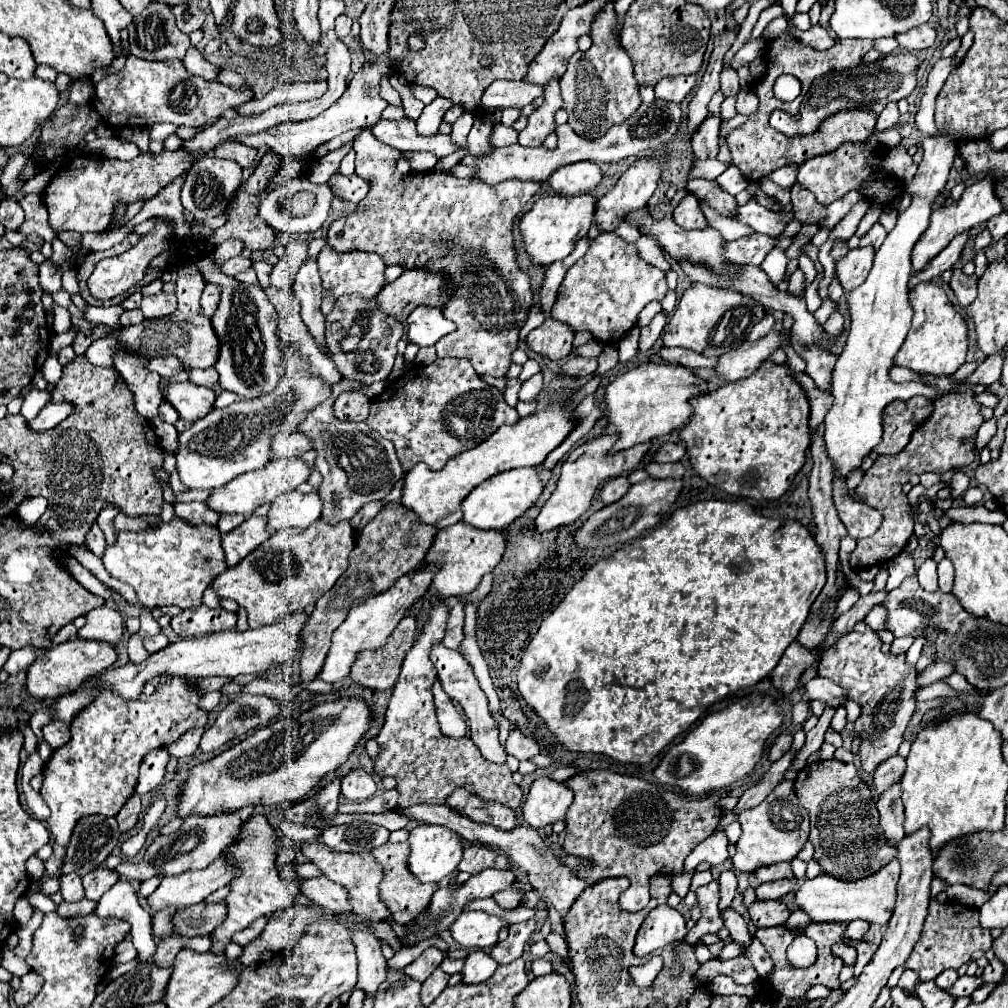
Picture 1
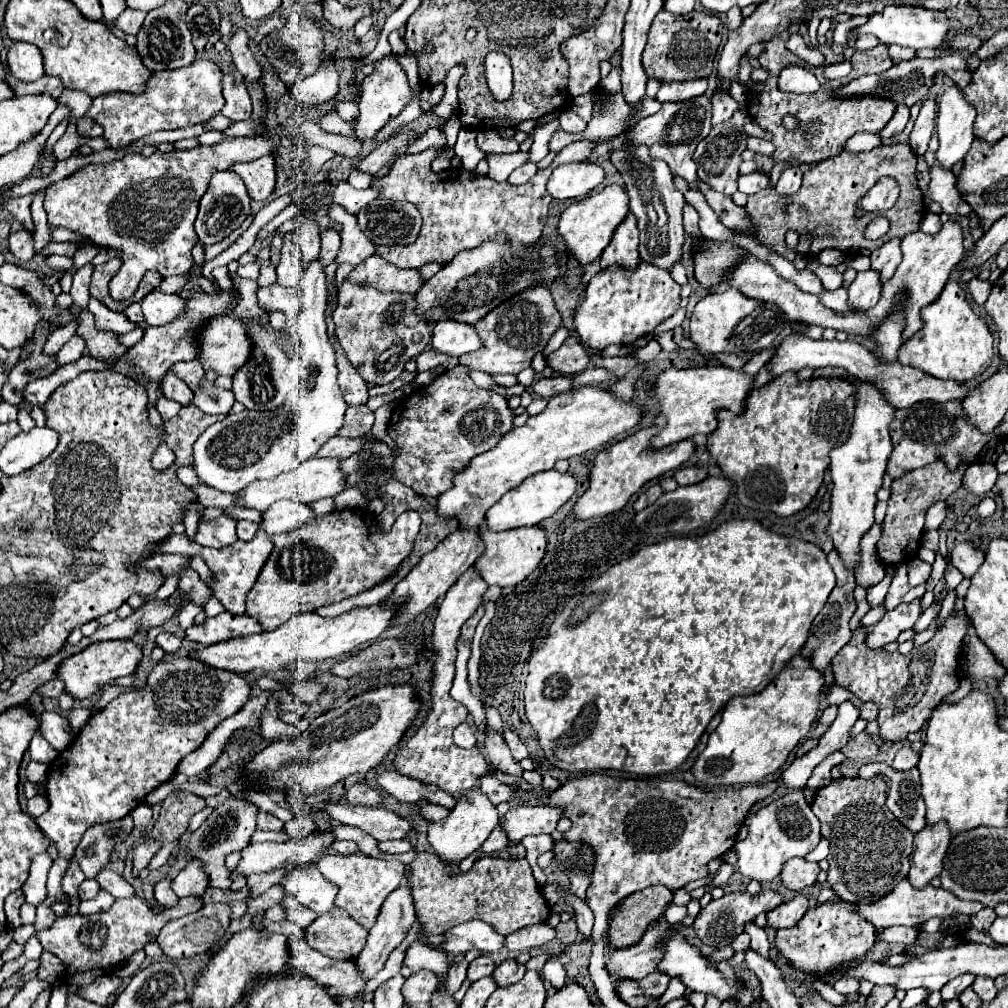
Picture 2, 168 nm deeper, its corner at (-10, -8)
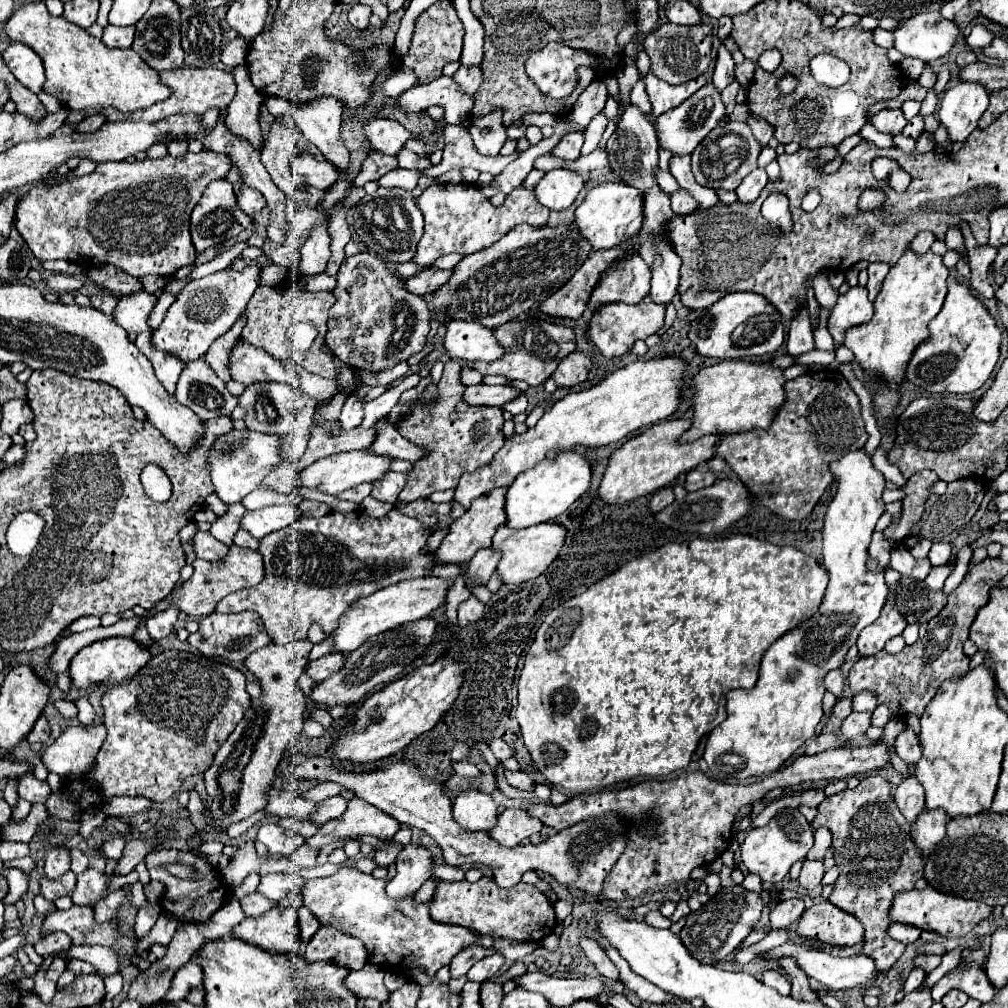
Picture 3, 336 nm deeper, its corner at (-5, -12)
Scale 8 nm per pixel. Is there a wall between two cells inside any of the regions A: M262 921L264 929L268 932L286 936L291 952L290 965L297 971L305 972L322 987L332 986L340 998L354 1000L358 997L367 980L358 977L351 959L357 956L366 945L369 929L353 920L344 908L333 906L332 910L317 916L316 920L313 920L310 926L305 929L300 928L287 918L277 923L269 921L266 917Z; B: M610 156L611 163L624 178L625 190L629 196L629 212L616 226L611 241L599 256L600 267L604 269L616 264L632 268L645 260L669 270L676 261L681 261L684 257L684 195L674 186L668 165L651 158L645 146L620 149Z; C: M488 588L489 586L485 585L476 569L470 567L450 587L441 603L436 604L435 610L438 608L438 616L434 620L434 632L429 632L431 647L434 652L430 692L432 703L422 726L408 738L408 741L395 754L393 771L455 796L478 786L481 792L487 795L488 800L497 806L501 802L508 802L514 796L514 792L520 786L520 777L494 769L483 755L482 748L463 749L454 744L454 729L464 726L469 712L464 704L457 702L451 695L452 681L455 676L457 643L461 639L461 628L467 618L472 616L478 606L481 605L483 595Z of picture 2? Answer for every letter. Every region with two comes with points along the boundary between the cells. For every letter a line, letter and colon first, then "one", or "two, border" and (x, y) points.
A: two, border (305, 929), (304, 940), (314, 949), (330, 958), (350, 960)
B: two, border (629, 211), (635, 215), (637, 221), (637, 250), (641, 259)
C: two, border (478, 785), (479, 780), (484, 775), (493, 775), (516, 789)

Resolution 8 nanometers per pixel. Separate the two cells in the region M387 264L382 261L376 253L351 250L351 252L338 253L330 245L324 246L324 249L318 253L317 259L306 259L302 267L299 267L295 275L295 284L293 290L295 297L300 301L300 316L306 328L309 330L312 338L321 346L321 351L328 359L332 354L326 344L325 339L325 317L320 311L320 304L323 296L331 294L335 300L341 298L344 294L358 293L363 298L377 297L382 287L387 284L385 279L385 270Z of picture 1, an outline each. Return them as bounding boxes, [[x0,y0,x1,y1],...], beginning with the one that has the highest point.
[[317,245,387,300],[293,259,332,359]]

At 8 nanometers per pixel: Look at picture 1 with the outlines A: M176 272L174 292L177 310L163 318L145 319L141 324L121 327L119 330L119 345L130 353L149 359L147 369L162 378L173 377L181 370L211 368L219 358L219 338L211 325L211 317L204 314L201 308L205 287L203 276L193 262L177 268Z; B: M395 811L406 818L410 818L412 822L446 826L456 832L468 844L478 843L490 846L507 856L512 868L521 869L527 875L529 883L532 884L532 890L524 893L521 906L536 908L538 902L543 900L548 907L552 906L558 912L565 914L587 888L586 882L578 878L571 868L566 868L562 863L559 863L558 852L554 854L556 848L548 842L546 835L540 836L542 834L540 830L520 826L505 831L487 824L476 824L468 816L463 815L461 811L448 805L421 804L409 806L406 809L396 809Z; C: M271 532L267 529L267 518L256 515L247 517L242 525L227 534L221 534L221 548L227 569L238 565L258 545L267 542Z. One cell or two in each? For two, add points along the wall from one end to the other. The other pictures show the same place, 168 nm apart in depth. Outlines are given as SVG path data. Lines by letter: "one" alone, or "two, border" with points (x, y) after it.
A: two, border (149, 359), (167, 354), (172, 355), (186, 369)
B: one
C: one

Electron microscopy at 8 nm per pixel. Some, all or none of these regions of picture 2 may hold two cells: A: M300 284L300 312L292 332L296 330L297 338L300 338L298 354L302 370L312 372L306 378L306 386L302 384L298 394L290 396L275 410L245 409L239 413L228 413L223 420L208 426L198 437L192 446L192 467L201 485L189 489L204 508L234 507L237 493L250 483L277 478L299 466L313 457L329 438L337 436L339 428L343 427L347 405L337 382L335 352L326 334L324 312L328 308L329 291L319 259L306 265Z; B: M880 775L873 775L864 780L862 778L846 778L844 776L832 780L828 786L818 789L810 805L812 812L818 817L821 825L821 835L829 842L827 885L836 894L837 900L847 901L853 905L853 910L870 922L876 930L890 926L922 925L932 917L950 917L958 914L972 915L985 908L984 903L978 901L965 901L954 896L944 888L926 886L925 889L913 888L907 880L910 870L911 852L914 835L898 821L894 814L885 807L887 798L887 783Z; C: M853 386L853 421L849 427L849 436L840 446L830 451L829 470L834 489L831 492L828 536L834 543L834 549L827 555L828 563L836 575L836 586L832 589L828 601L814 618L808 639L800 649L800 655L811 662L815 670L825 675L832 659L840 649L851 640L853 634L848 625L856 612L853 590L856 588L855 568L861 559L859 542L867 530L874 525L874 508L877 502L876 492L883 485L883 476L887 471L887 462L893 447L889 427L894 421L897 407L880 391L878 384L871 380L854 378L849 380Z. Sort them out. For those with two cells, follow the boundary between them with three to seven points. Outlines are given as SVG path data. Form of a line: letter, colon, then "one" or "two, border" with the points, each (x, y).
A: two, border (201, 485), (204, 484), (219, 491), (235, 495)
B: two, border (906, 878), (904, 877), (890, 891), (874, 901), (852, 904)
C: two, border (834, 549), (845, 565), (853, 572)

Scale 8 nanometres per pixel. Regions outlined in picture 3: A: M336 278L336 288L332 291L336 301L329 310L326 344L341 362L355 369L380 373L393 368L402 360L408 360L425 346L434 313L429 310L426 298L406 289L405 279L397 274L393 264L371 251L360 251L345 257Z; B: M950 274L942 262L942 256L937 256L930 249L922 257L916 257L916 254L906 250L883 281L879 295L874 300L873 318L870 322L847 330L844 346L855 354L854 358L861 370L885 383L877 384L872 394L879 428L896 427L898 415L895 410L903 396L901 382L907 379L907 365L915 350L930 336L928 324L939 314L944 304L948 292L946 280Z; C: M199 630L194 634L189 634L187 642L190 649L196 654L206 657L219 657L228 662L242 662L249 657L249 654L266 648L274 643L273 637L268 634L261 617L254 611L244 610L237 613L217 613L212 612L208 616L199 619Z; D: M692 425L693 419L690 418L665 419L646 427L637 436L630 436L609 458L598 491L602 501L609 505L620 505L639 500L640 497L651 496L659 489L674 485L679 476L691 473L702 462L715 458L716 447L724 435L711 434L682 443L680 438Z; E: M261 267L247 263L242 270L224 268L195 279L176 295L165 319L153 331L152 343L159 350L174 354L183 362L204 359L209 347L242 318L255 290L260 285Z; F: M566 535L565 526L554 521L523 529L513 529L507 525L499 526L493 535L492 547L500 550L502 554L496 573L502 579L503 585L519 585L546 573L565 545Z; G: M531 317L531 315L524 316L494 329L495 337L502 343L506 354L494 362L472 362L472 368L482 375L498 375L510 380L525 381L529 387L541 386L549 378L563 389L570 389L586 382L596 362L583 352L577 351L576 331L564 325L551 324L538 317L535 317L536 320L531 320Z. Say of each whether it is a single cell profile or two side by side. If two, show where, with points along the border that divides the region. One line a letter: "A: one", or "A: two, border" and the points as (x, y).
A: one
B: one
C: one
D: one
E: one
F: one
G: two, border (576, 351), (569, 353), (556, 366), (551, 374), (552, 377)

